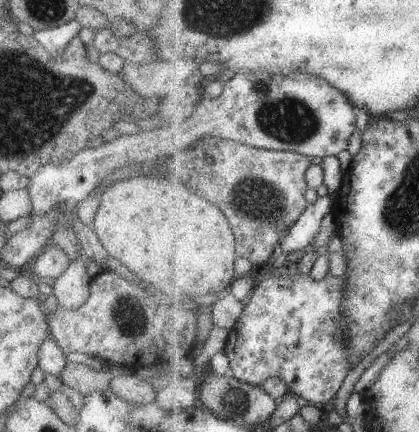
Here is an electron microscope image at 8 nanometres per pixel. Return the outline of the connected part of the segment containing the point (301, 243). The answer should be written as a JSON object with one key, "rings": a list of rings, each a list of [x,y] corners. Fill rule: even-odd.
{"rings":[[[331,195],[319,197],[319,200],[310,203],[299,220],[288,231],[281,242],[284,255],[295,251],[308,250],[315,242],[317,234],[321,232],[321,220],[329,213],[333,213],[334,198]]]}

